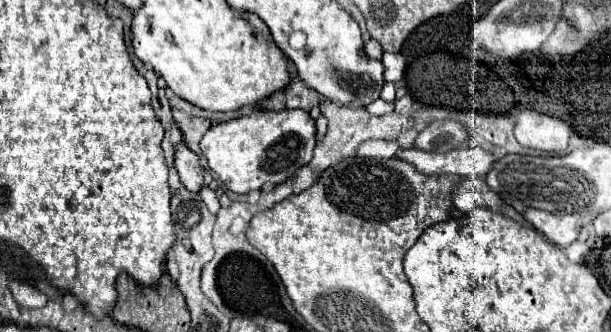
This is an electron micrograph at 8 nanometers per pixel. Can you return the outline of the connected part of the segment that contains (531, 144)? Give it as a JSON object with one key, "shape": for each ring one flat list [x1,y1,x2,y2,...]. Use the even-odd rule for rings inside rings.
{"shape":[[522,110,516,120,516,140,534,150,564,152,568,148,572,128,554,116,540,114,536,110]]}

